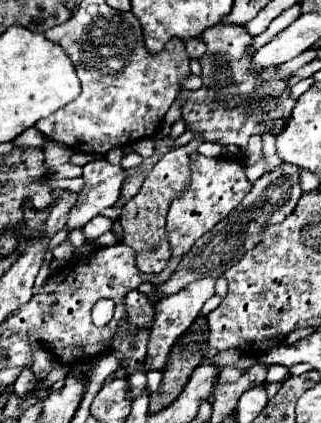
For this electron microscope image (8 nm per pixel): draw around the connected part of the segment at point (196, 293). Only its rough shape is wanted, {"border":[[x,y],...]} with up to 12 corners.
{"border":[[199,279],[155,305],[145,369],[163,371],[171,345],[215,293]]}

